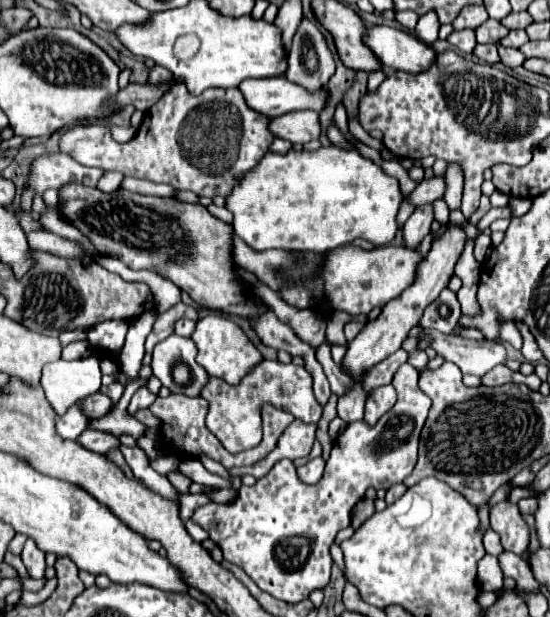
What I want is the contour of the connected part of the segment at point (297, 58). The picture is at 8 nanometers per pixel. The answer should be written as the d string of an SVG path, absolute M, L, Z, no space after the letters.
M302 17L290 45L286 77L310 91L326 85L334 73L334 57L322 35L322 25L312 17Z

